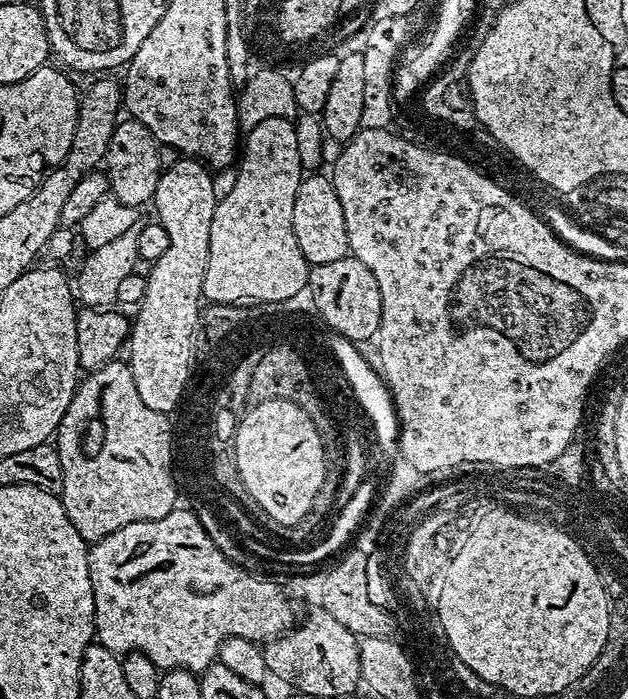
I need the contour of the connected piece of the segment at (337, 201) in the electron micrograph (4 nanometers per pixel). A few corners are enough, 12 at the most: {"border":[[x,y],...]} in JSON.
{"border":[[305,172],[292,229],[312,268],[352,247],[331,175]]}

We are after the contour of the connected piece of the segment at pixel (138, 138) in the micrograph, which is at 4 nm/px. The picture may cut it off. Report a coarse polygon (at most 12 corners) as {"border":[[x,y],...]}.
{"border":[[136,124],[109,127],[103,199],[133,214],[156,193],[156,145]]}

